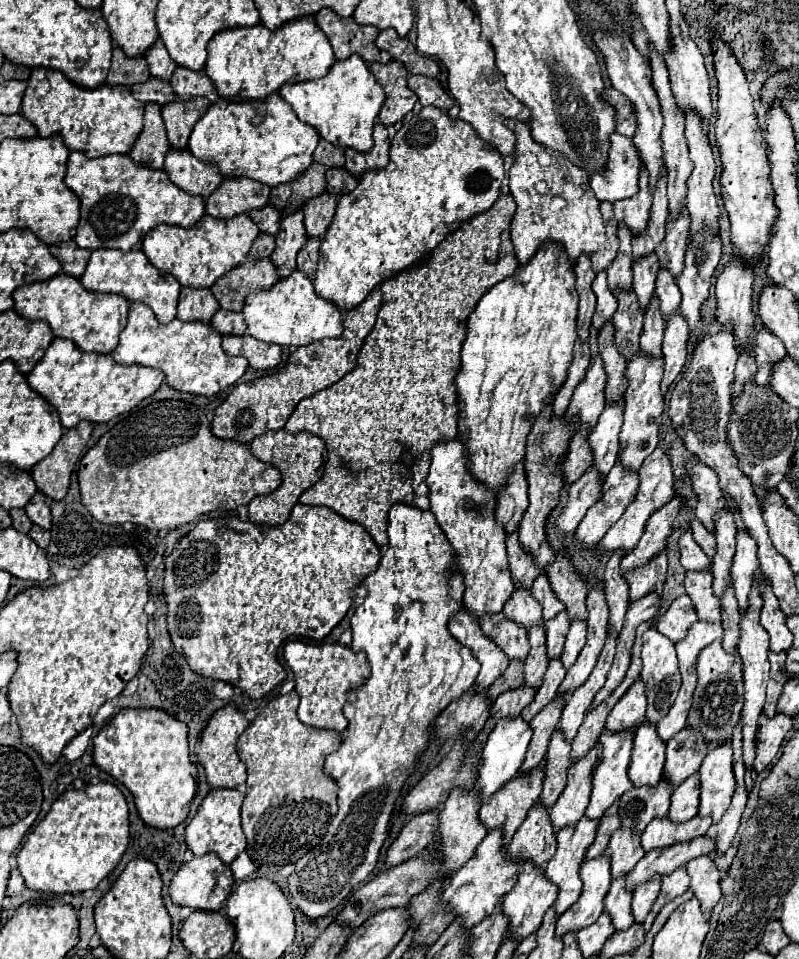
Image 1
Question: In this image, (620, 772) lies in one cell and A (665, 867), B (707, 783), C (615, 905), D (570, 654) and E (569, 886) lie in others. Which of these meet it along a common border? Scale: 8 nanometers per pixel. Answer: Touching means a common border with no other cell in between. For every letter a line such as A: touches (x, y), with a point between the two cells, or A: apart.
A: apart
B: apart
C: apart
D: apart
E: touches (591, 818)

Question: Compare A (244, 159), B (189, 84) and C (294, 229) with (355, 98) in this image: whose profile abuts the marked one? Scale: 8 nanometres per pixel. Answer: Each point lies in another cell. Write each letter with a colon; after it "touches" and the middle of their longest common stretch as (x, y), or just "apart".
A: touches (297, 116)
B: apart
C: apart

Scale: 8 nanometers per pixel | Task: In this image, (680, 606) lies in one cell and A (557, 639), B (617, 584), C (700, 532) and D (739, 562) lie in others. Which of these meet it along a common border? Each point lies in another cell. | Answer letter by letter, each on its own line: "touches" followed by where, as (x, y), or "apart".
A: apart
B: apart
C: apart
D: apart

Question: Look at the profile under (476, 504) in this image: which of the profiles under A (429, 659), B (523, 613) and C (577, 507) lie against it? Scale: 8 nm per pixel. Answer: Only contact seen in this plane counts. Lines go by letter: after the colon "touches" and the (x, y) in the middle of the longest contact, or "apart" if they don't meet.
A: touches (454, 552)
B: touches (508, 598)
C: apart

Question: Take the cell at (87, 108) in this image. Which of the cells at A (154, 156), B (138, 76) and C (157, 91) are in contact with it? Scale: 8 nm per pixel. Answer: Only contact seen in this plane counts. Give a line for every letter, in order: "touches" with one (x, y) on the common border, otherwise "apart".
A: touches (140, 131)
B: touches (116, 86)
C: touches (135, 98)

